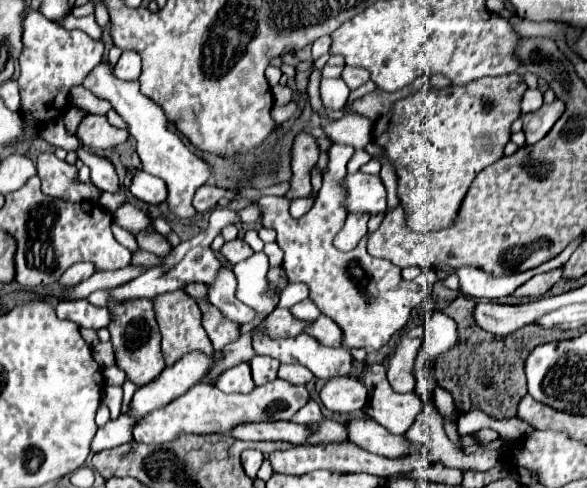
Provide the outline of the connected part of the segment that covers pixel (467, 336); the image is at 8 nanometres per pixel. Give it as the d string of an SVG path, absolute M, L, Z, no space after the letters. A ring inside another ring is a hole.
M462 294L456 300L452 300L448 306L440 308L440 312L456 320L460 338L452 350L448 350L436 360L436 366L434 366L436 380L440 386L452 392L458 414L466 414L470 410L482 410L496 420L512 418L516 416L518 402L528 392L526 380L524 380L524 356L528 356L530 348L534 348L536 344L556 340L560 330L544 330L538 324L530 324L504 338L492 336L490 332L482 330L476 324L474 308L476 308L476 300ZM484 378L492 382L488 388L482 384Z

